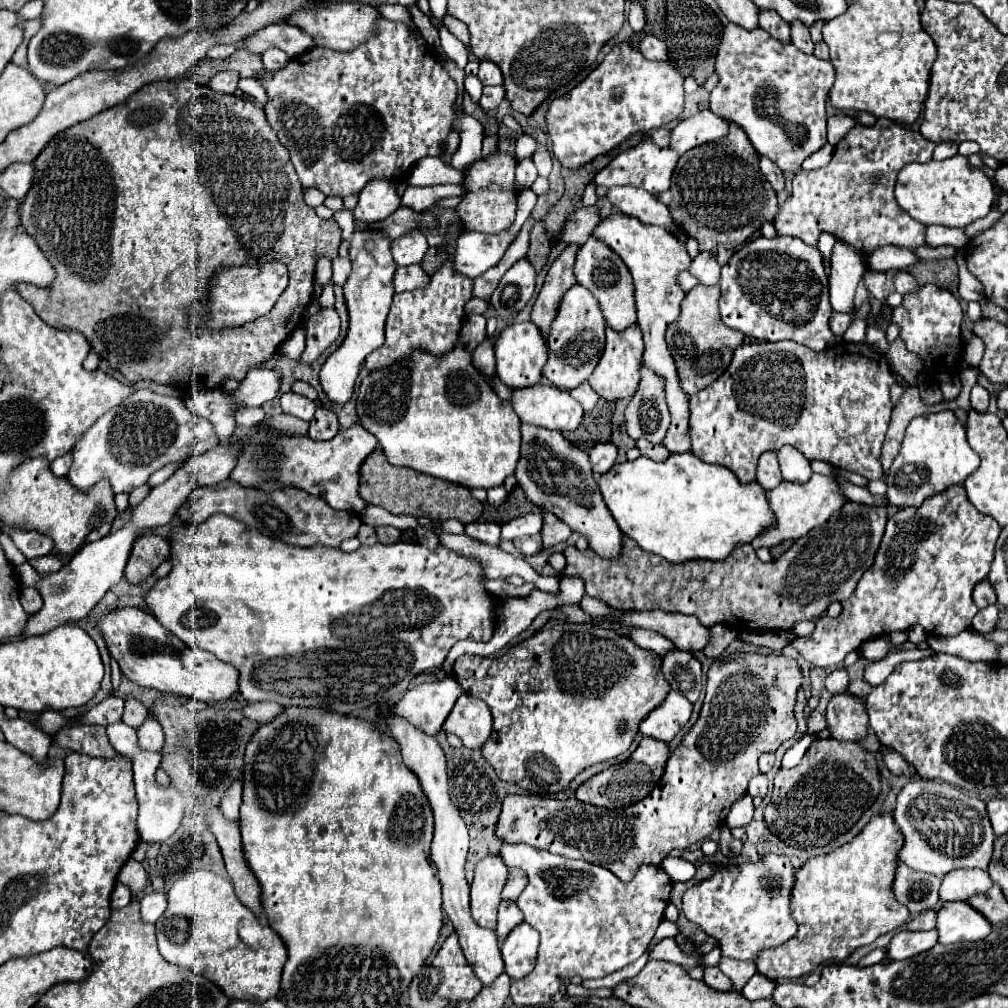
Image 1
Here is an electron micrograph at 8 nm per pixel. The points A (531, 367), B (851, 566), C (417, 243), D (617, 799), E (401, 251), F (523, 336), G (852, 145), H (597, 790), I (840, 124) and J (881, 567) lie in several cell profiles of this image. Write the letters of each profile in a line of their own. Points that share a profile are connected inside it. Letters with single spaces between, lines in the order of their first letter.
A F
B
C E
D H
G
I
J

